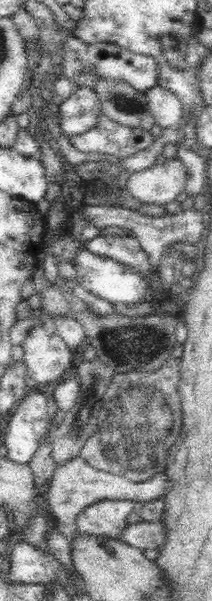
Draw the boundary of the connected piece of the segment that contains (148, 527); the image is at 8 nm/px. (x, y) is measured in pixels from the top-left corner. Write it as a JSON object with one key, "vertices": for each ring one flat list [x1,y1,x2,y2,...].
{"vertices":[[137,522,121,531,119,539,138,549,157,549,164,546,165,526,160,522]]}

